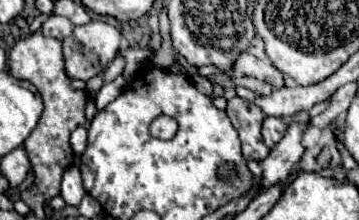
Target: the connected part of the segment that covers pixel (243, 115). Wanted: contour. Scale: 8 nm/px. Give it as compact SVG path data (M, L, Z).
M233 96L231 100L227 100L225 112L239 134L243 158L257 160L257 162L265 160L265 156L269 154L269 148L261 140L261 124L265 114L255 104L249 104L239 96Z

